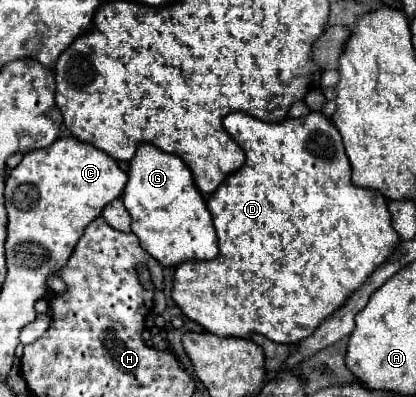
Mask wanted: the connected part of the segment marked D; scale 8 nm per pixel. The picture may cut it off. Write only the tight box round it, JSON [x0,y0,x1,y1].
[172,112,400,344]

